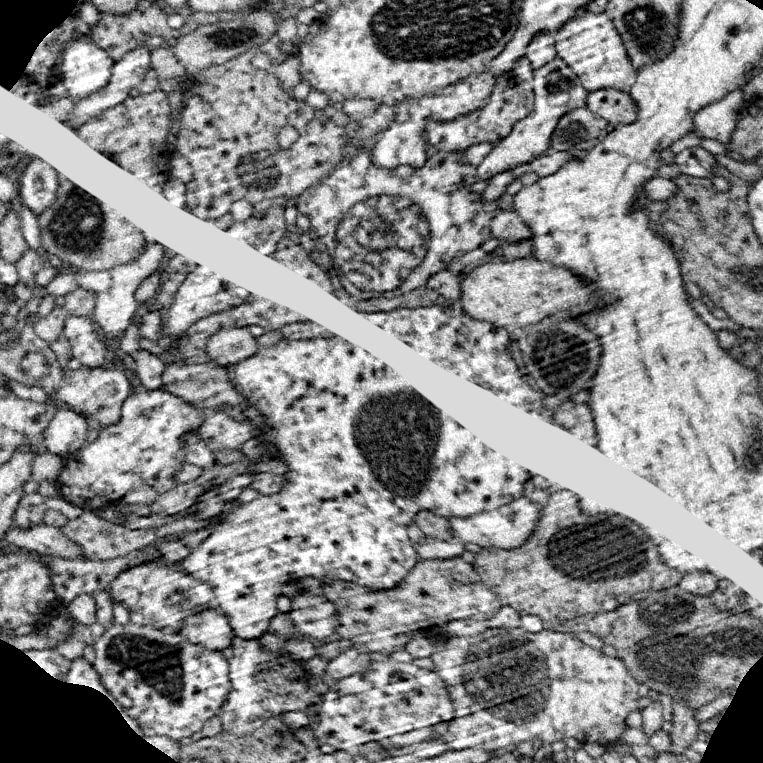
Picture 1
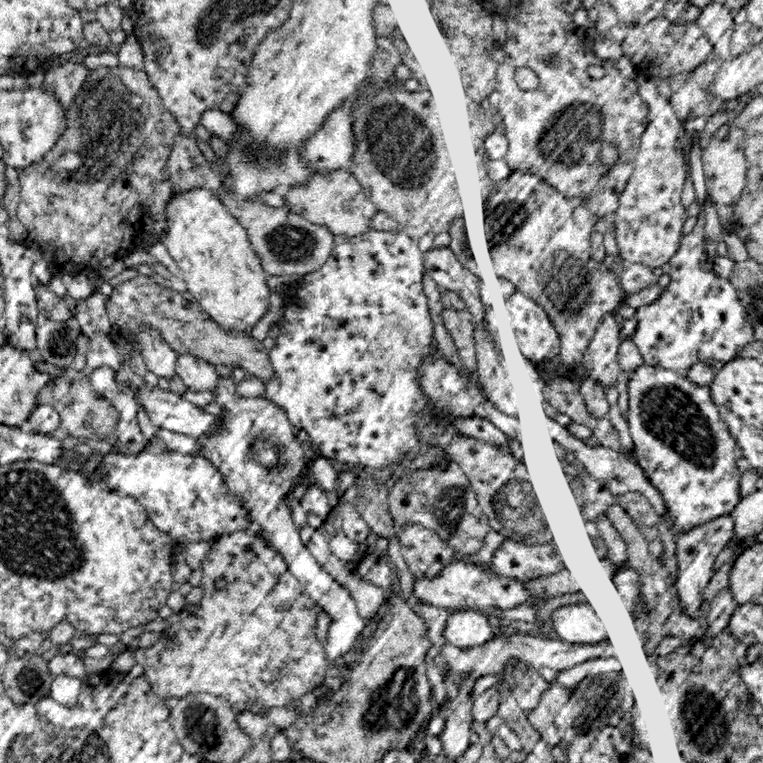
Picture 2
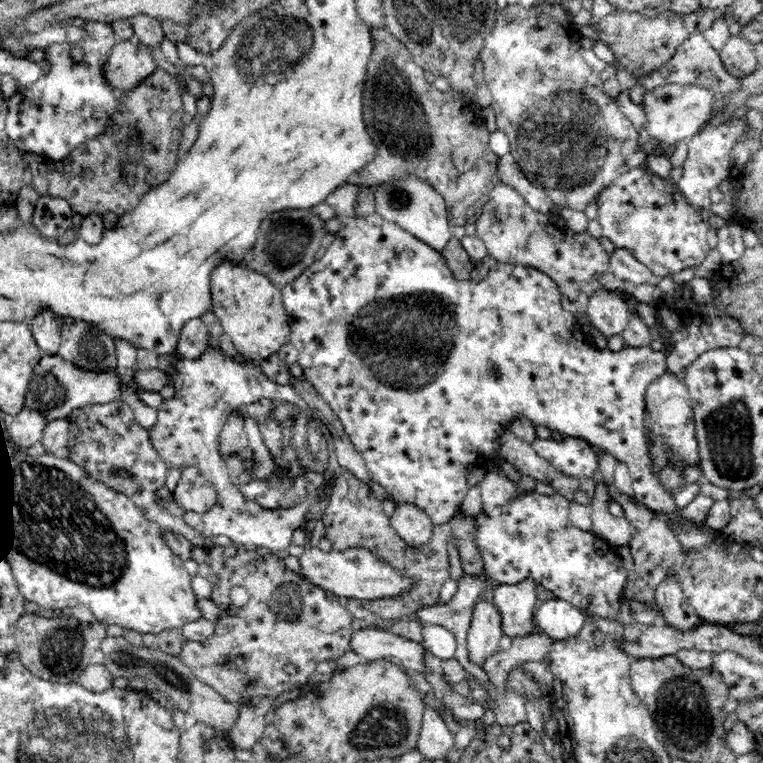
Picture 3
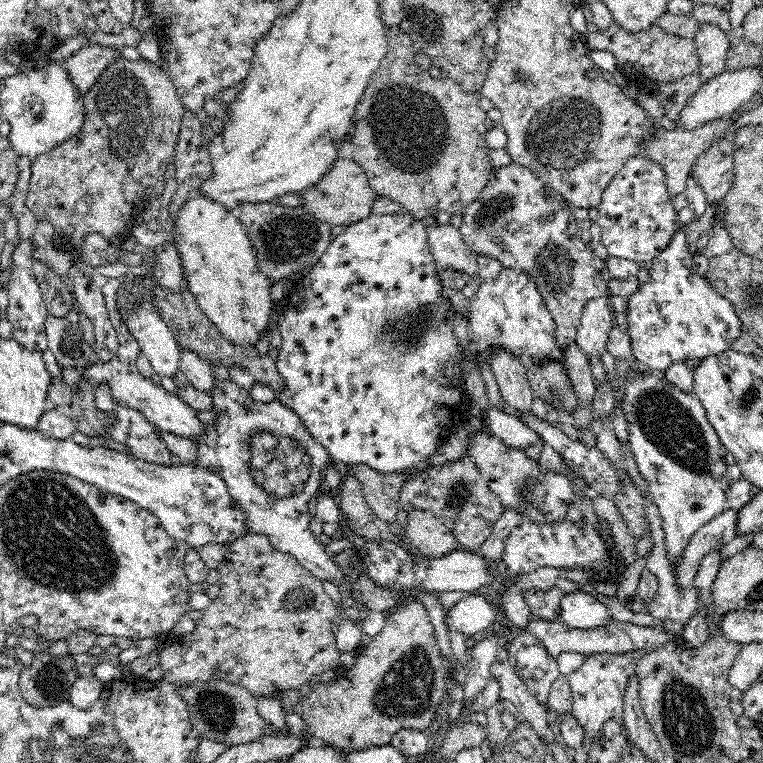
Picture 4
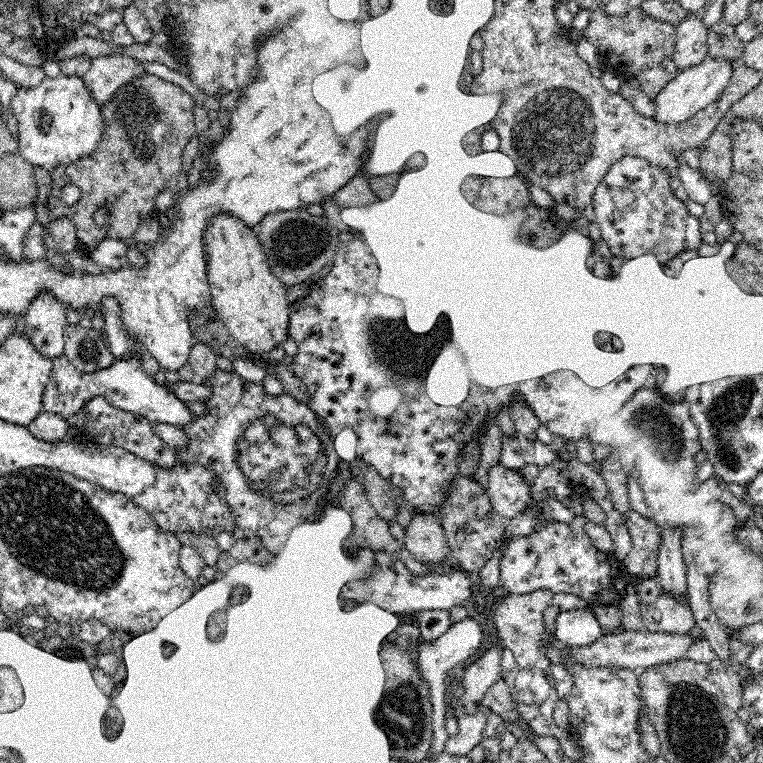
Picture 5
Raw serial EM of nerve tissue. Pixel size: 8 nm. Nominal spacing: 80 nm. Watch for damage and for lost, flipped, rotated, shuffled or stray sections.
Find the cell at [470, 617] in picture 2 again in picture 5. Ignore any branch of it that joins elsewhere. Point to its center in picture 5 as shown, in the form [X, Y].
[461, 641]

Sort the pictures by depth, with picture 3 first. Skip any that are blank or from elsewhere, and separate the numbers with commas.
3, 1, 5, 4, 2

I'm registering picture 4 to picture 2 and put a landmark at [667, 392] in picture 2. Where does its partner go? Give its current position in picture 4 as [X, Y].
[657, 389]

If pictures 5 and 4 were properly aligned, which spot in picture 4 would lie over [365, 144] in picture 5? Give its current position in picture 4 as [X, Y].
[355, 135]

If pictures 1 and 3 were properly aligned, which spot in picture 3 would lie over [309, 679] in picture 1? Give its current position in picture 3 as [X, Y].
[662, 292]

